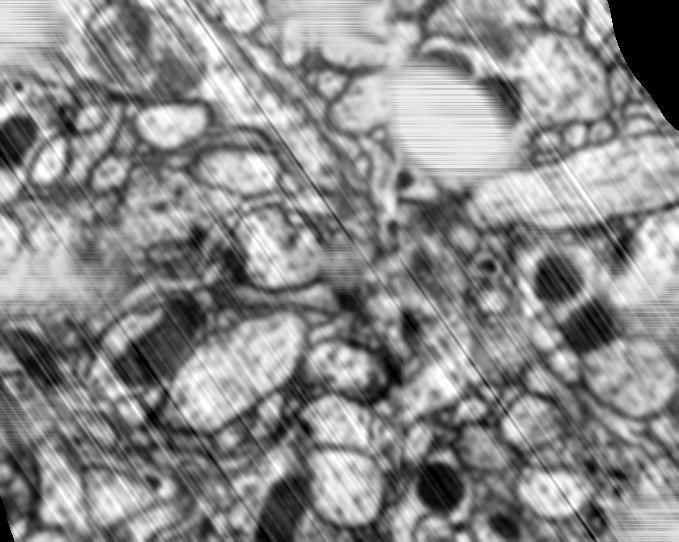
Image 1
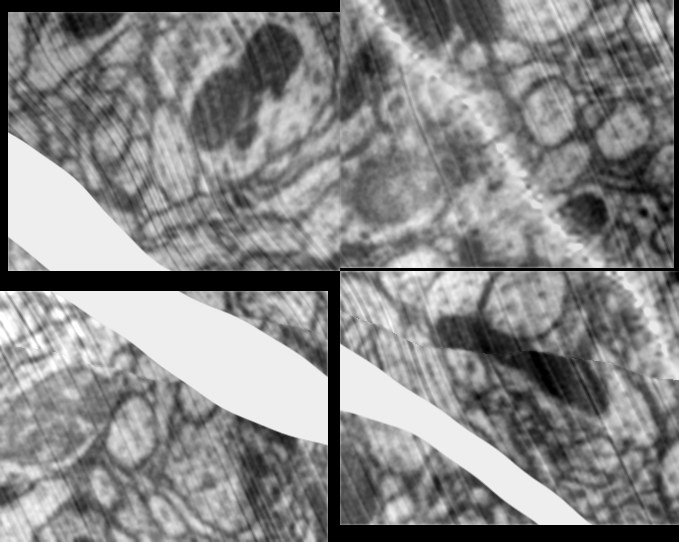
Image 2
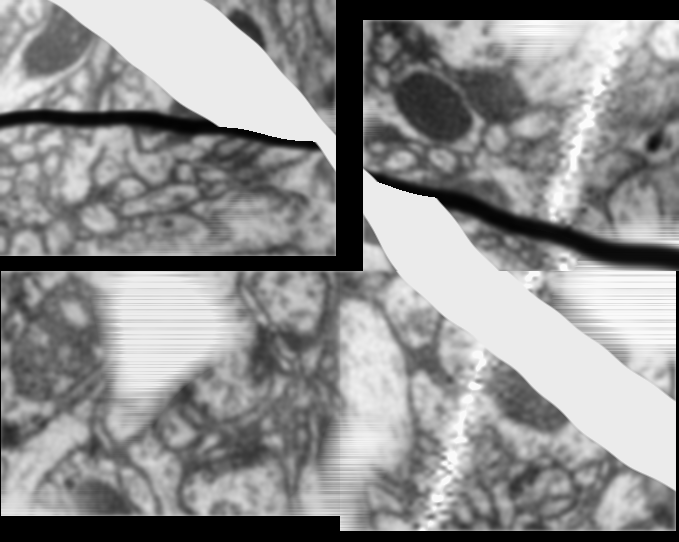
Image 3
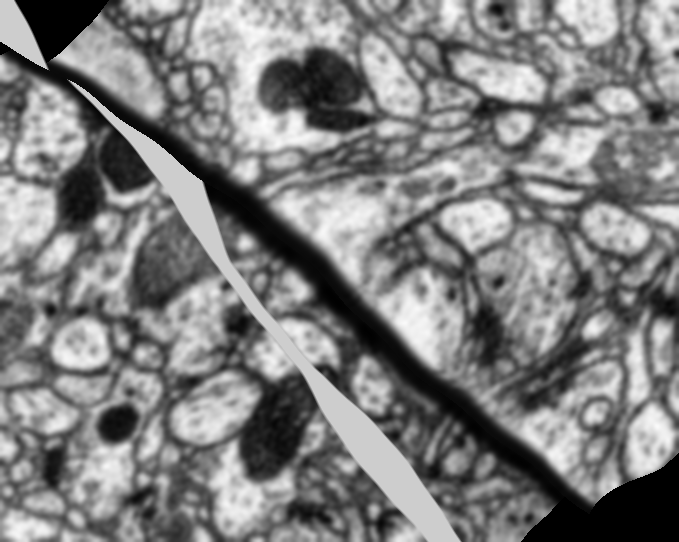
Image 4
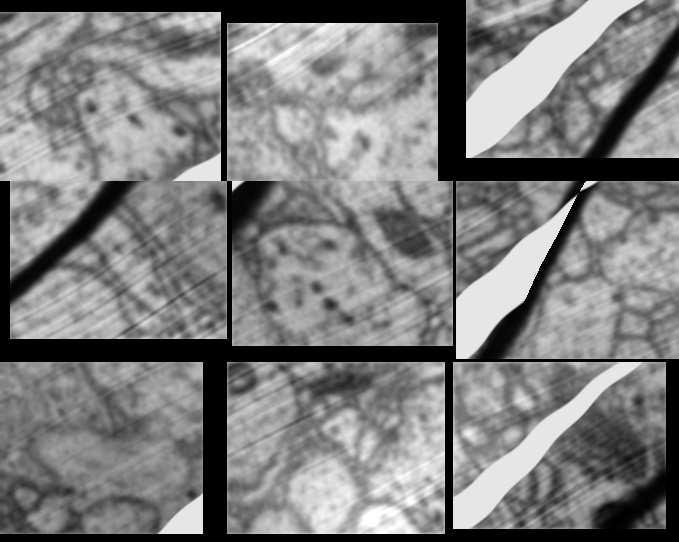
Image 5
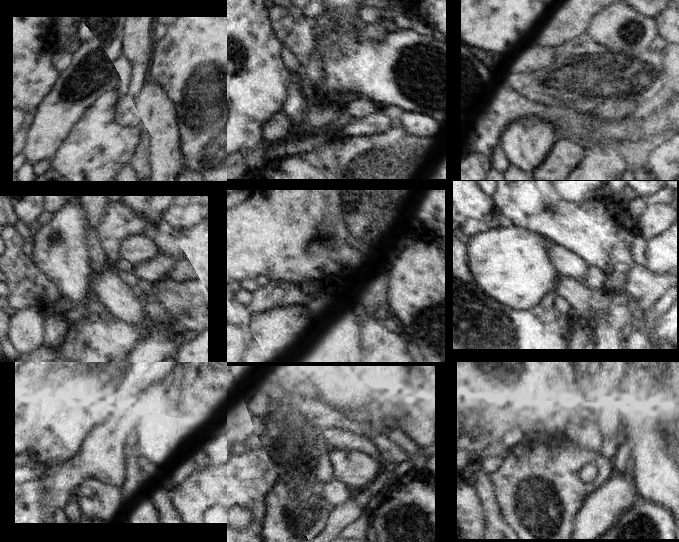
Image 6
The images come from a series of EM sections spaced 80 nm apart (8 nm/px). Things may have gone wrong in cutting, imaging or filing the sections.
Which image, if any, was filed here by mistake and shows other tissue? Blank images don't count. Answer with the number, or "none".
5

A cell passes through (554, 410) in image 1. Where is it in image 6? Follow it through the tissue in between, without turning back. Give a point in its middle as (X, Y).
(527, 139)

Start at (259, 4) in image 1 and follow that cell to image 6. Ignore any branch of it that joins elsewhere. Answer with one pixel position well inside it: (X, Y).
(27, 332)

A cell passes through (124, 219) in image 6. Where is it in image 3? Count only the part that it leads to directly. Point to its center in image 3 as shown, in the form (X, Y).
(111, 168)

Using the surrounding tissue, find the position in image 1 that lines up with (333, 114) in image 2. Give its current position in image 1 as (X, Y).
(474, 186)

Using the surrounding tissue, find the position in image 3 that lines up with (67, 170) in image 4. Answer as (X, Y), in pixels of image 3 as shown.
(484, 72)

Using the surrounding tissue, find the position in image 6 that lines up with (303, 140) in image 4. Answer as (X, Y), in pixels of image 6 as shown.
(245, 124)

